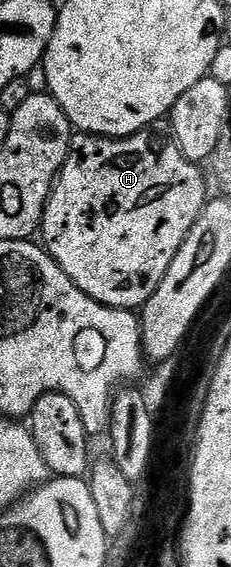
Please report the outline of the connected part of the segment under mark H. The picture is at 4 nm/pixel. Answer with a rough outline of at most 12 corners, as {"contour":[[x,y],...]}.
{"contour":[[77,132],[43,248],[139,310],[205,212],[171,132]]}

